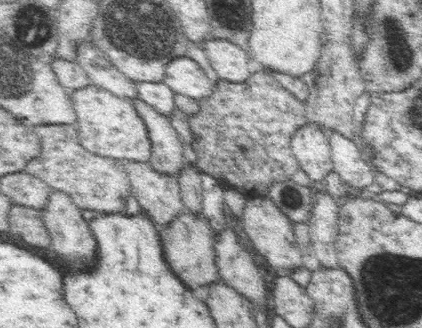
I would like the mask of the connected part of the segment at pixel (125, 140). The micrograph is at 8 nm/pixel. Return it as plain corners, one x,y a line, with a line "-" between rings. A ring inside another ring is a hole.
89,83
86,87
68,90
77,115
79,142
83,148
95,155
123,161
149,161
151,143
149,132
133,101
127,97
119,97

